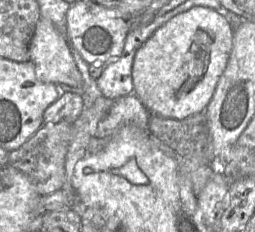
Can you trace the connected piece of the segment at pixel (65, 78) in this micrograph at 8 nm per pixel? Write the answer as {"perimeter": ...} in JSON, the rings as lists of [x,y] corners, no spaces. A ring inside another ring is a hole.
{"perimeter":[[[41,17],[37,22],[29,45],[29,57],[40,81],[82,86],[67,42],[50,20]]]}

